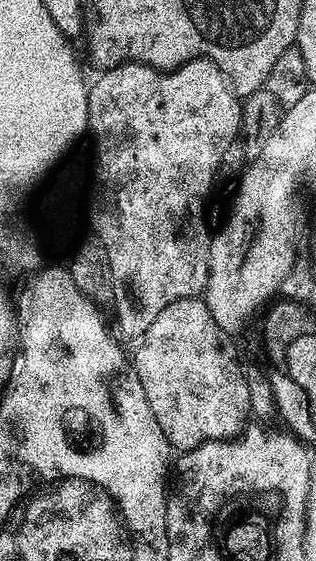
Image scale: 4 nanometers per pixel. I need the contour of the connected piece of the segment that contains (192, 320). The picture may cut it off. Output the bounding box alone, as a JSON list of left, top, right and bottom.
[132,298,250,450]

